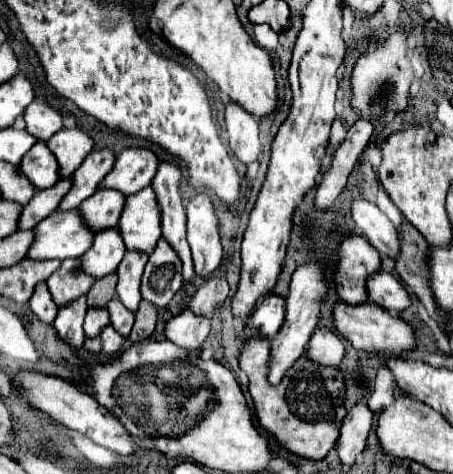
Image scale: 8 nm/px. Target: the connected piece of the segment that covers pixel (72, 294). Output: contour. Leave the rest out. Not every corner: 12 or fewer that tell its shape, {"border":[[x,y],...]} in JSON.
{"border":[[65,260],[47,280],[57,308],[85,296],[95,280]]}

